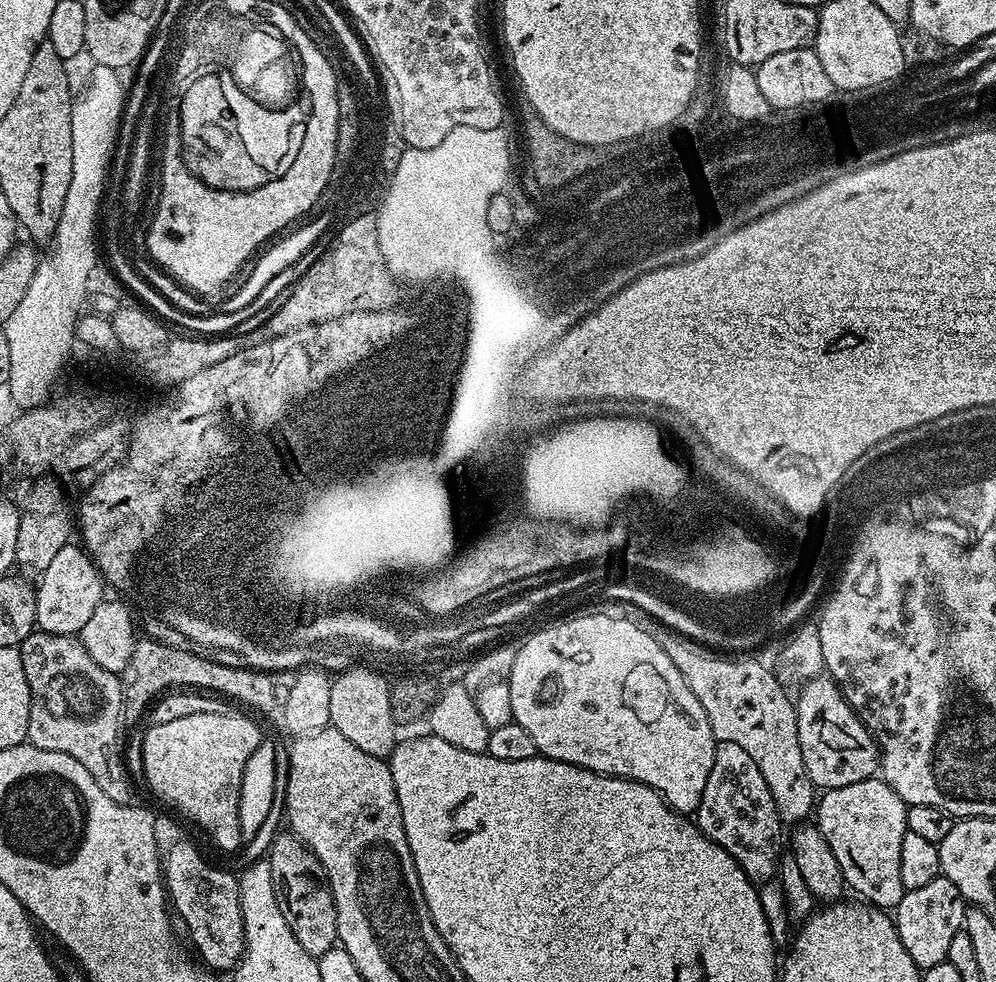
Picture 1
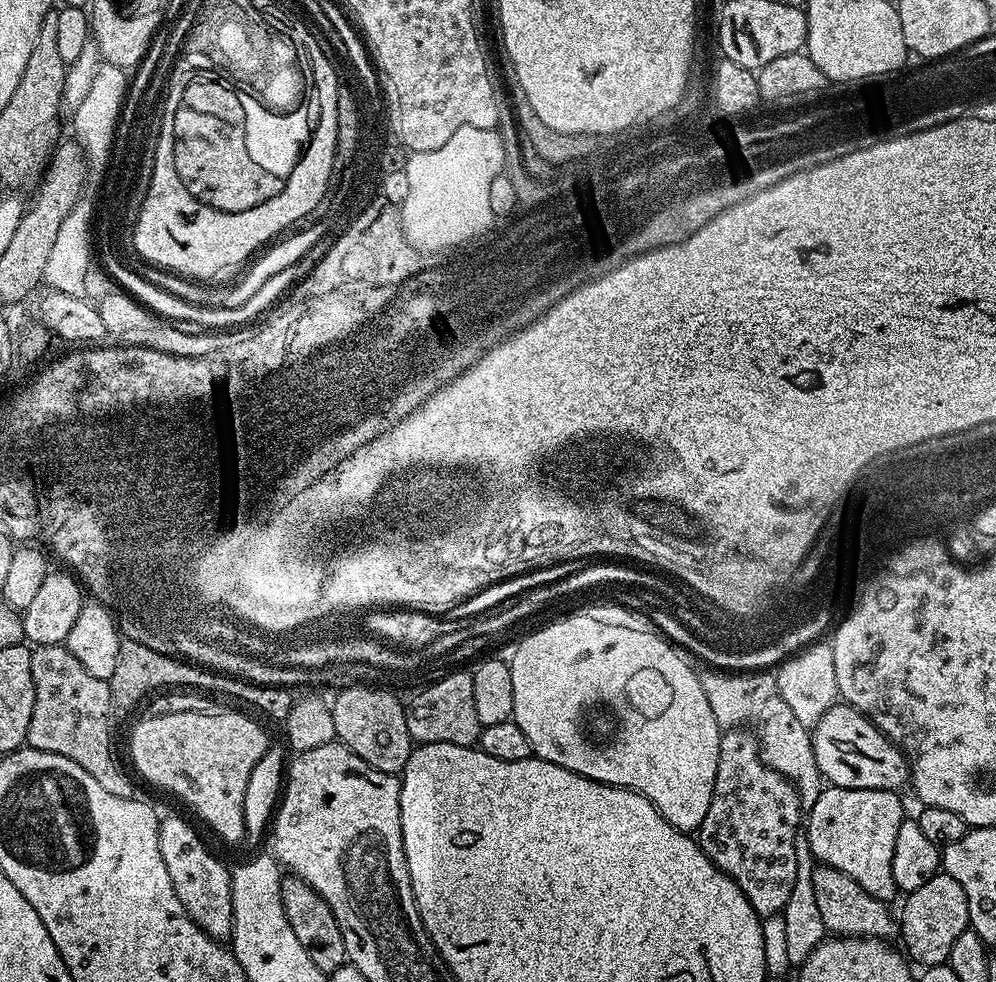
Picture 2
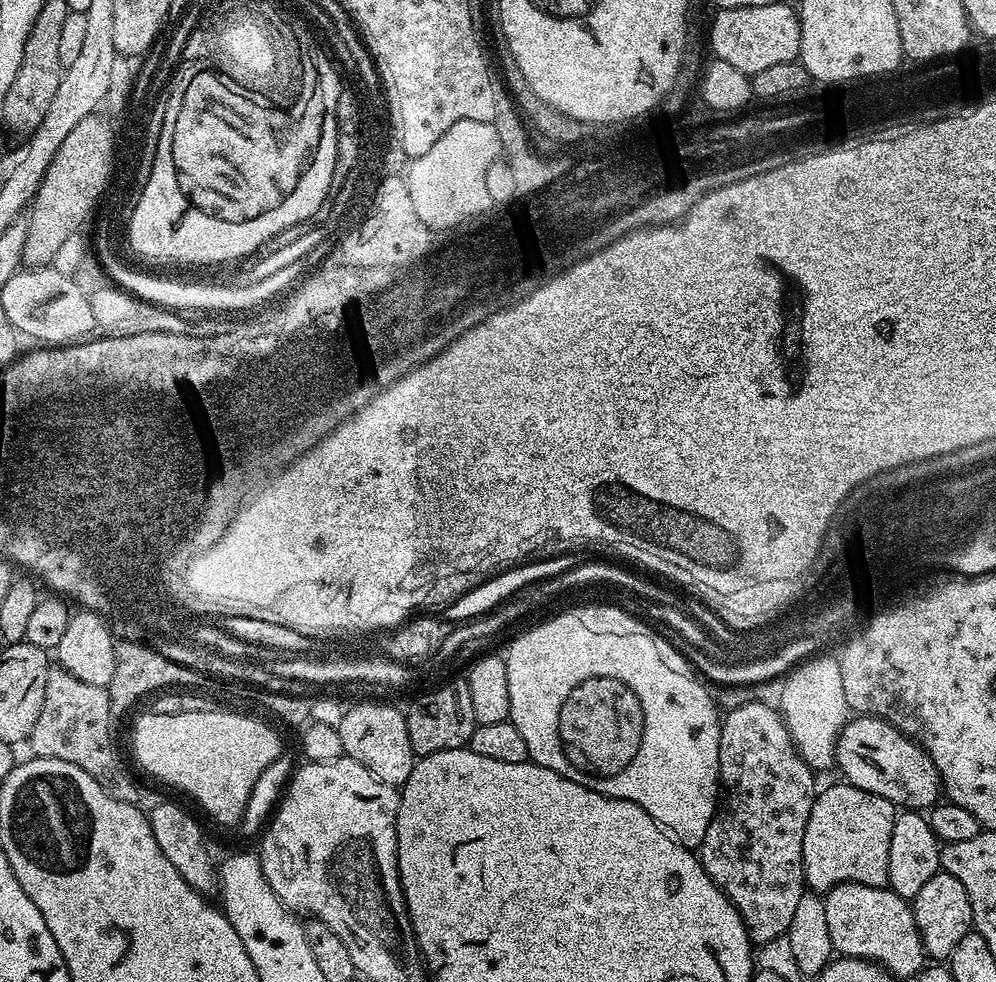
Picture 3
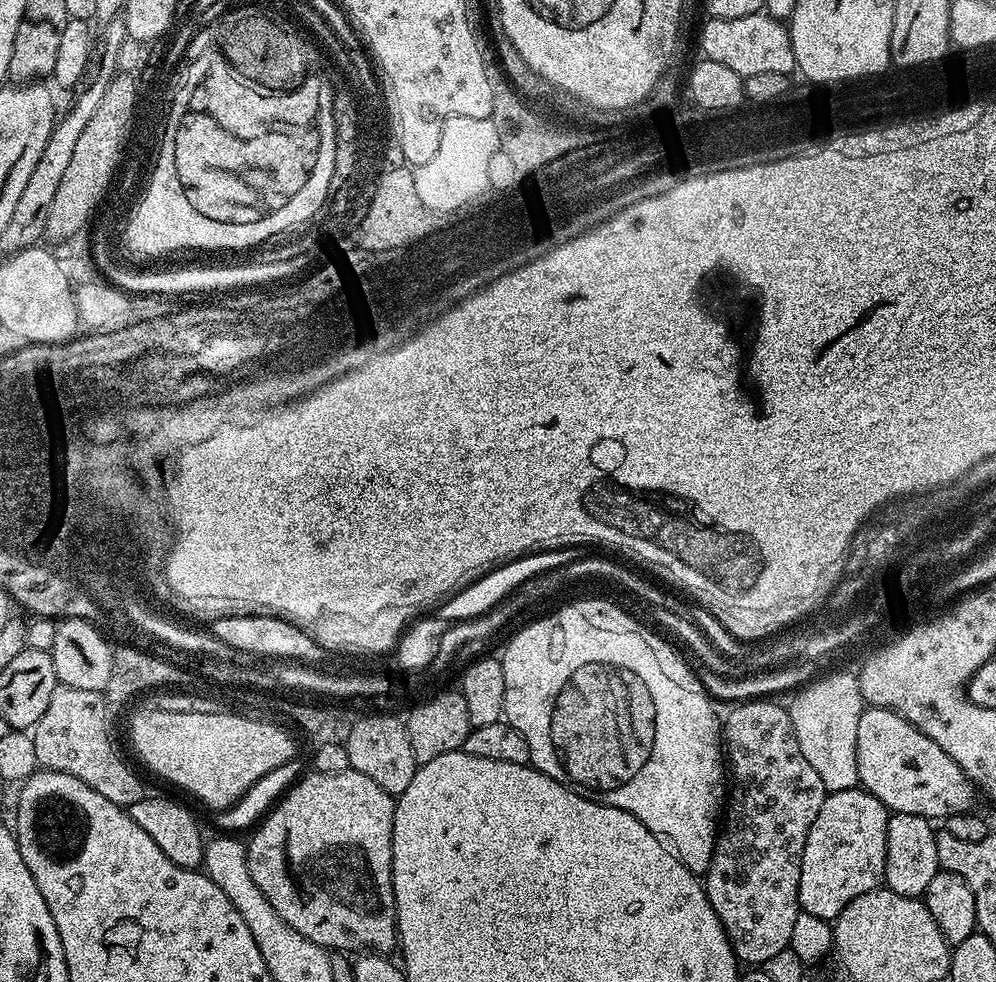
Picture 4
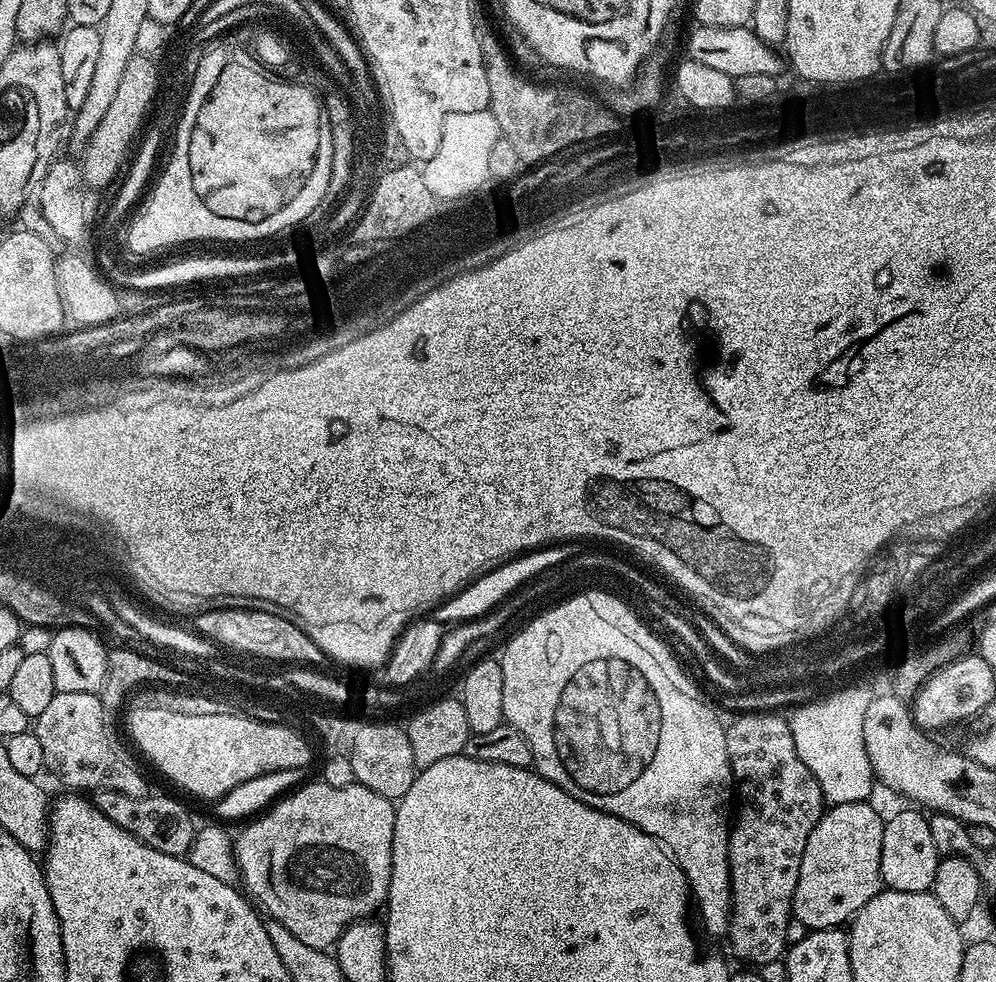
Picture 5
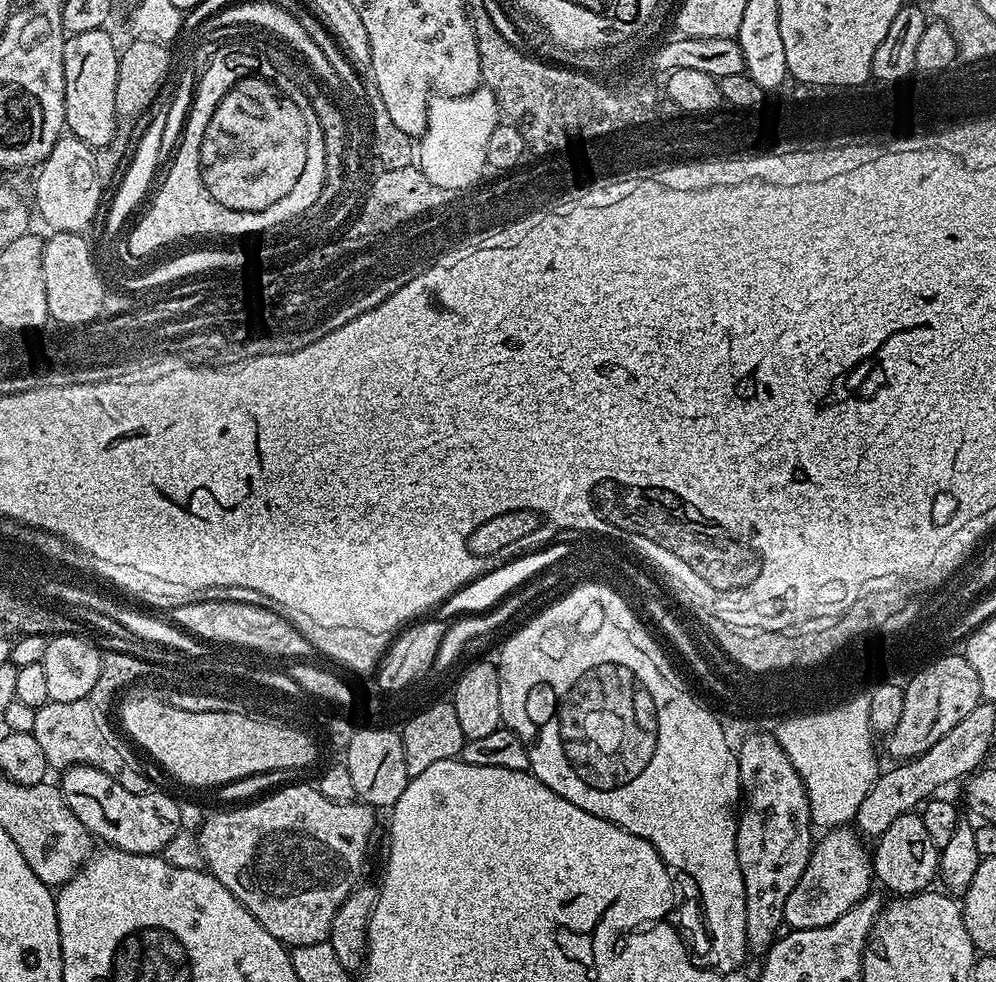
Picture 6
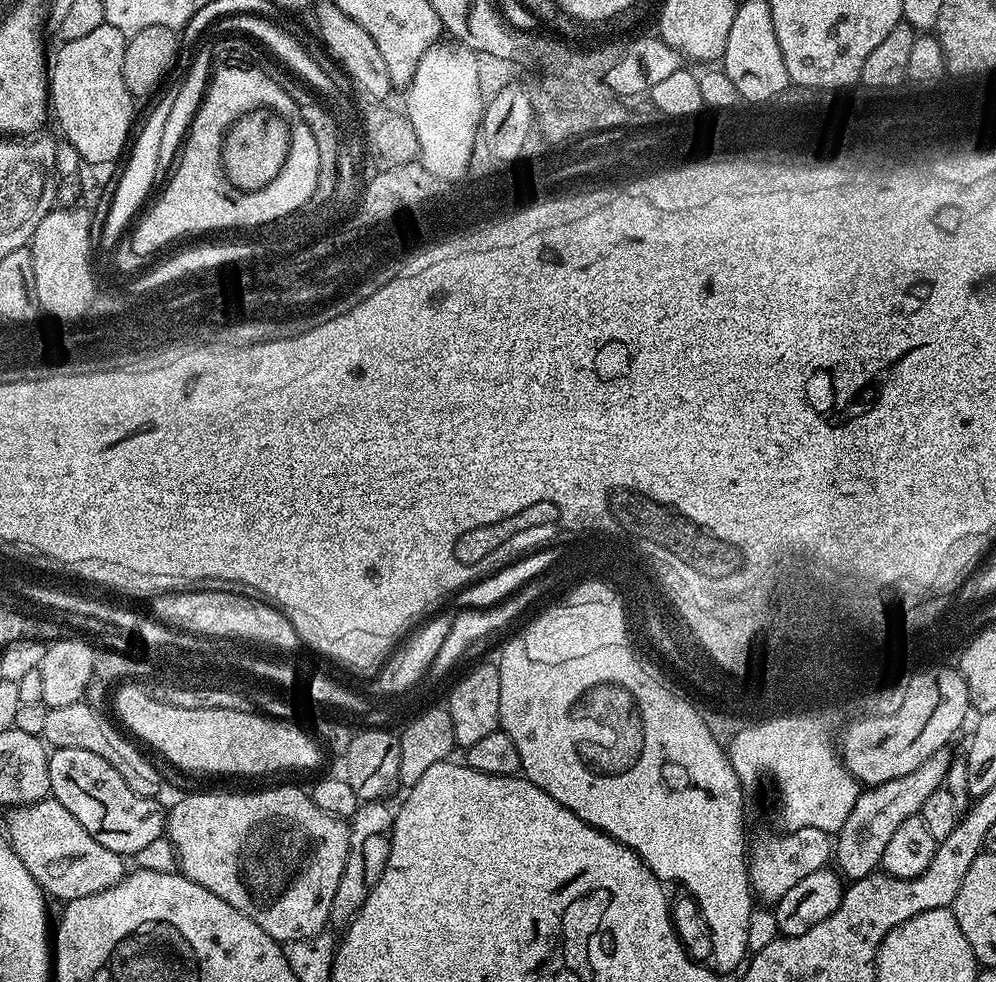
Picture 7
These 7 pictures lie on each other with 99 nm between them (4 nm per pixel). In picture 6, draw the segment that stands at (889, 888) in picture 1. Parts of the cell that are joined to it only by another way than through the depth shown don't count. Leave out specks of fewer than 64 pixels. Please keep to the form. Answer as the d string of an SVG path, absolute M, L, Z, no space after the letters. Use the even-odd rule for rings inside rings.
M851 827L834 828L821 836L824 837L815 841L810 862L806 870L802 870L798 886L794 886L794 890L790 890L790 898L786 898L784 924L789 929L810 930L838 922L838 918L842 918L850 906L869 895L871 888L868 887L874 884L869 849L864 849L865 841Z

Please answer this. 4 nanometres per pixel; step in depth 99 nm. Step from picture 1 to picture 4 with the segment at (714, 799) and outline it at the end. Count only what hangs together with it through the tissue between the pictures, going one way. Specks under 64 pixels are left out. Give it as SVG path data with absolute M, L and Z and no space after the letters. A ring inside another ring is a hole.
M772 698L736 702L729 707L732 709L729 710L728 717L726 715L723 717L722 744L726 749L726 768L730 773L730 799L726 804L726 819L716 837L714 858L710 858L710 866L702 880L704 890L708 893L710 906L714 910L714 914L718 914L718 918L726 930L728 941L734 950L737 961L744 966L762 966L766 962L770 962L770 958L774 958L774 954L782 954L782 950L789 948L795 919L801 913L798 882L802 874L802 850L806 846L806 834L810 834L810 826L814 826L814 818L818 818L818 810L822 810L822 802L828 797L828 791L824 788L822 778L818 778L814 766L810 766L810 762L806 762L806 757L802 755L802 746L798 746L798 738L794 734L794 726L787 707L783 703L780 705L775 702L777 701Z

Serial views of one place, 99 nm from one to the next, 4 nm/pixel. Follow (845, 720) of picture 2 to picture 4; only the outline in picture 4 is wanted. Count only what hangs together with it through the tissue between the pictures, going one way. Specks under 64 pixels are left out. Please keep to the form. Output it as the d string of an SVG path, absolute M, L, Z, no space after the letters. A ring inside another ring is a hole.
M865 707L862 718L858 722L856 761L860 779L859 787L881 800L889 813L918 814L927 816L933 822L939 822L940 819L943 821L949 816L970 812L977 807L975 804L978 789L962 770L962 766L958 766L958 762L954 762L954 758L950 758L950 754L946 754L946 750L942 750L938 742L926 738L922 730L918 730L896 712L885 708Z

